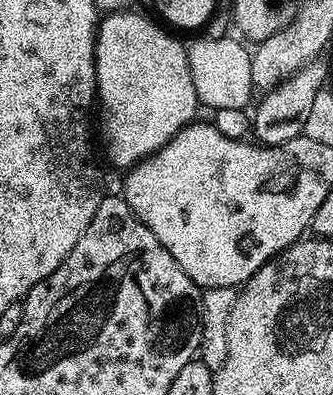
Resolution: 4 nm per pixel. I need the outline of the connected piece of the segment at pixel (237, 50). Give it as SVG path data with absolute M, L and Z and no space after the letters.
M206 35L203 40L197 40L188 45L187 53L191 82L195 84L195 94L202 105L210 110L244 109L249 95L255 92L251 78L251 52L240 39L232 40L232 35L213 38Z

